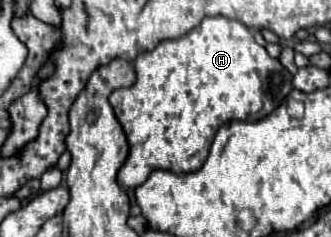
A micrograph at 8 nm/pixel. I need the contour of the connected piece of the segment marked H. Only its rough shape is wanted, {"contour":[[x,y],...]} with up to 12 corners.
{"contour":[[225,16],[133,62],[109,102],[123,188],[203,166],[291,74]]}

